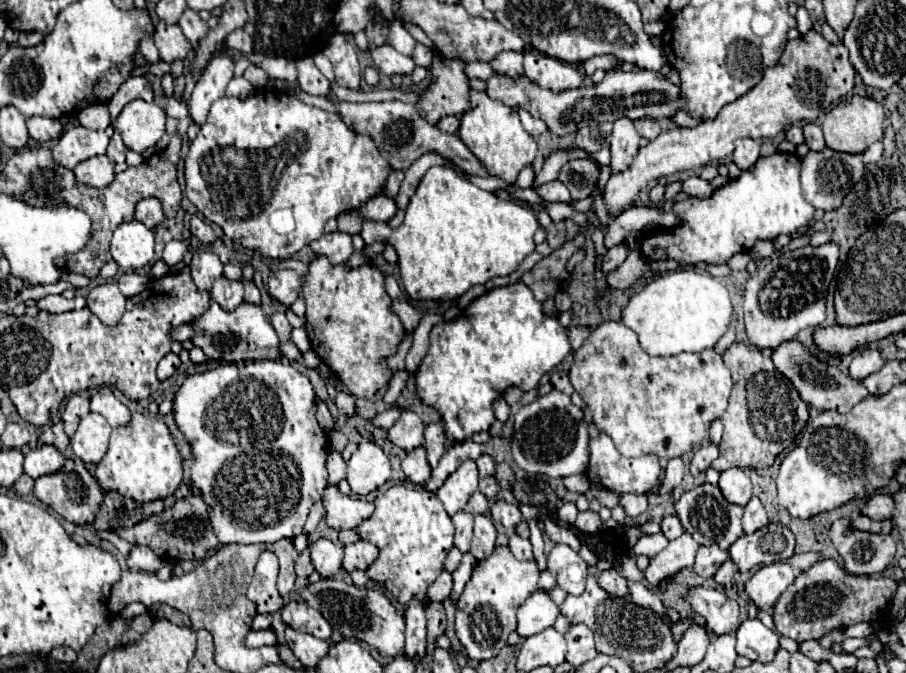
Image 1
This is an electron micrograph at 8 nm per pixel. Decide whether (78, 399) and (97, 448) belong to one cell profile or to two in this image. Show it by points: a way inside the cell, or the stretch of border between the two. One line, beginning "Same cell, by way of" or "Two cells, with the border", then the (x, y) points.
Two cells, with the border (70, 437), (73, 437), (75, 435), (79, 422), (87, 414), (89, 414), (90, 411)

